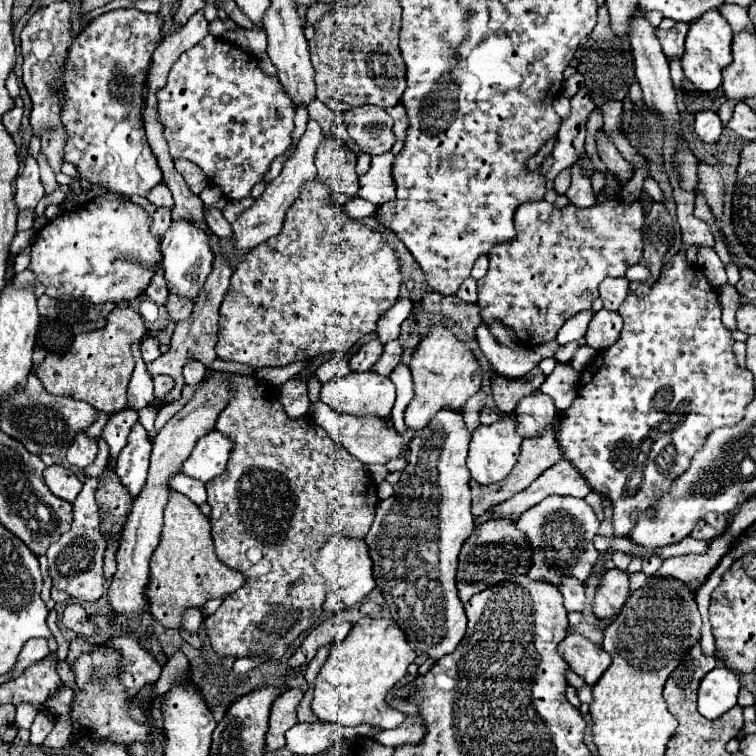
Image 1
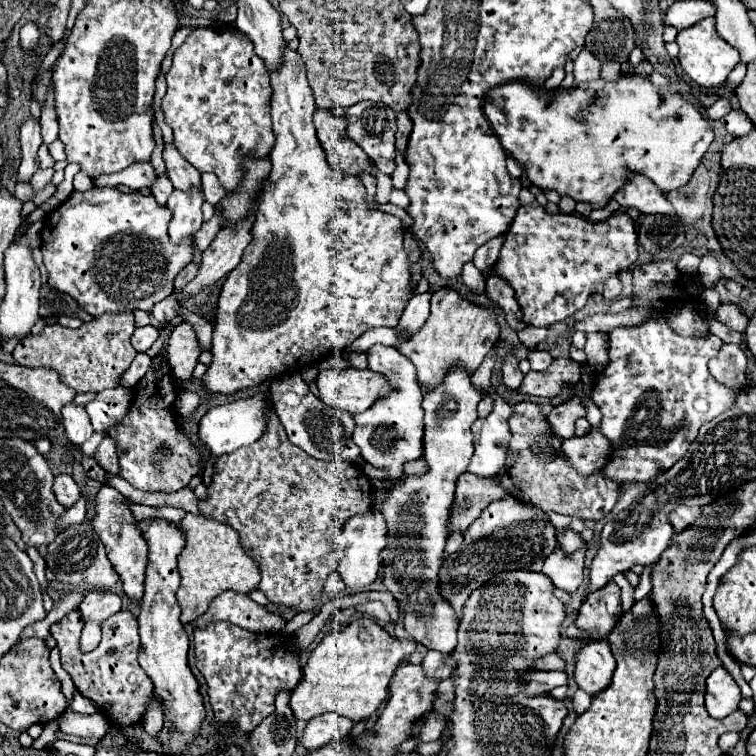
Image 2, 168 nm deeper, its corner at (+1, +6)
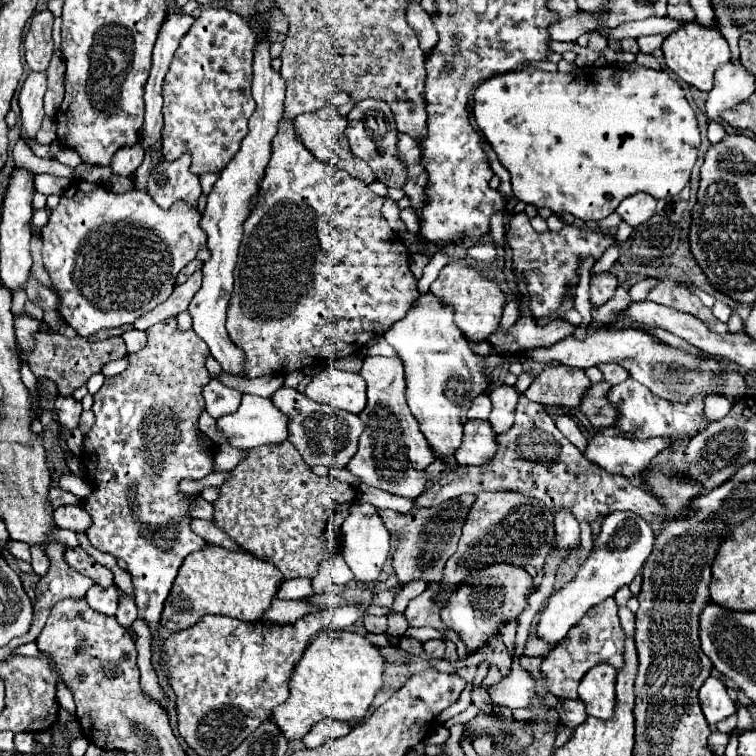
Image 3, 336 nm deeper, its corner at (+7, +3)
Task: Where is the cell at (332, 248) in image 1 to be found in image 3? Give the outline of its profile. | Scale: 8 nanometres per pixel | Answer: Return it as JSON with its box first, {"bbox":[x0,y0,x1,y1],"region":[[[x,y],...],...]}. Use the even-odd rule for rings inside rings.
{"bbox":[226,118,420,378],"region":[[[282,118],[278,122],[278,132],[276,138],[272,140],[272,158],[266,168],[266,176],[260,184],[260,194],[254,210],[250,212],[248,220],[244,222],[244,238],[240,244],[238,252],[238,264],[234,268],[234,292],[228,304],[228,322],[226,330],[230,340],[246,354],[244,356],[244,372],[242,376],[246,378],[258,378],[264,374],[274,374],[274,376],[286,376],[288,372],[294,370],[304,370],[306,366],[312,366],[320,358],[330,358],[338,360],[348,354],[354,354],[362,350],[372,338],[382,336],[396,320],[404,318],[408,314],[408,306],[420,296],[416,288],[416,278],[410,272],[410,256],[406,246],[398,240],[394,230],[388,226],[386,218],[380,212],[384,198],[376,196],[362,180],[348,176],[348,172],[324,164],[314,158],[314,154],[300,142],[300,136],[296,134],[296,126],[292,118]]]}

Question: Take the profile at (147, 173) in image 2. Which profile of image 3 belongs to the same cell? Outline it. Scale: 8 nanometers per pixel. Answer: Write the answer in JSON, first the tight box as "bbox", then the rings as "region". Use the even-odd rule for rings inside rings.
{"bbox":[110,144,144,178],"region":[[[140,144],[126,146],[126,148],[122,148],[122,152],[116,152],[116,158],[112,160],[110,168],[118,176],[130,178],[134,174],[134,170],[140,166],[142,160],[144,160],[144,150],[142,150]]]}

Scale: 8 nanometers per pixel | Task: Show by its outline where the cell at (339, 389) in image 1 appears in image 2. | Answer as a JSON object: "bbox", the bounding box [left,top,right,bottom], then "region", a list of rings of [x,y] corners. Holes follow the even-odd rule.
{"bbox":[316,369,388,415],"region":[[[326,369],[318,373],[316,385],[324,403],[352,415],[372,407],[388,391],[382,375],[374,375],[370,369]]]}

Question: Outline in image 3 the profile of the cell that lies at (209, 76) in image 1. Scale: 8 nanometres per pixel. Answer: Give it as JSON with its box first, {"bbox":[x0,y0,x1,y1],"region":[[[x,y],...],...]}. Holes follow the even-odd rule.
{"bbox":[162,8,256,174],"region":[[[224,8],[202,10],[192,30],[182,38],[180,48],[176,50],[174,62],[164,78],[162,96],[164,96],[164,146],[162,154],[166,160],[176,160],[180,154],[192,156],[192,174],[220,174],[232,156],[238,152],[242,138],[248,134],[248,118],[254,112],[254,98],[250,94],[252,84],[252,48],[256,34],[248,28],[244,18]]]}

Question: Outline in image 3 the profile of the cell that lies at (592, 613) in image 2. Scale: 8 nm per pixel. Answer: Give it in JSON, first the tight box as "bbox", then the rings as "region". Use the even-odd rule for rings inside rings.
{"bbox":[540,598,624,698],"region":[[[608,598],[600,602],[600,606],[592,606],[584,618],[572,626],[572,630],[566,634],[564,640],[556,644],[556,648],[544,658],[540,670],[542,676],[546,678],[546,690],[554,694],[556,698],[578,698],[578,684],[580,678],[596,664],[608,662],[614,668],[620,668],[624,664],[622,652],[624,652],[624,632],[620,628],[620,618],[618,618],[618,606],[614,598]]]}

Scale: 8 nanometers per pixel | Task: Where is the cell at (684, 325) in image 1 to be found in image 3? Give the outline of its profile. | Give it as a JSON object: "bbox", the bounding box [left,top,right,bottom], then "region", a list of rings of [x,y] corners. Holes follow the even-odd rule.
{"bbox":[608,378,704,446],"region":[[[628,378],[616,386],[610,388],[608,392],[608,402],[612,402],[612,406],[616,406],[618,410],[618,418],[614,428],[618,428],[624,438],[630,440],[648,440],[648,438],[668,438],[670,446],[678,444],[680,440],[690,440],[692,434],[696,434],[704,420],[704,394],[694,394],[690,398],[690,402],[684,404],[672,404],[668,400],[660,400],[658,396],[654,396],[646,386],[642,386],[640,382],[636,382],[634,378]]]}

